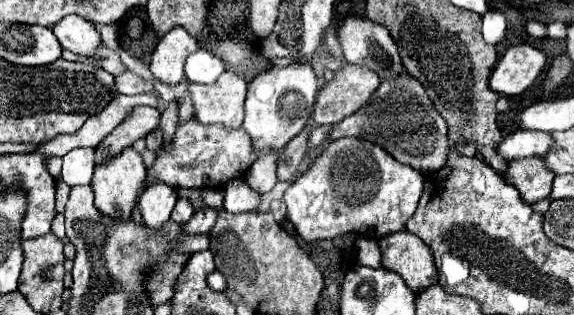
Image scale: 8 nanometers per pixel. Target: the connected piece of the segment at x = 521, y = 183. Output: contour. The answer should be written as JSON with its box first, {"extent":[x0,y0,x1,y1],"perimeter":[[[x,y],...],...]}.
{"extent":[504,157,556,203],"perimeter":[[[528,157],[510,161],[508,177],[504,179],[518,189],[526,203],[536,203],[550,197],[554,177],[556,175],[546,167],[542,157]]]}

